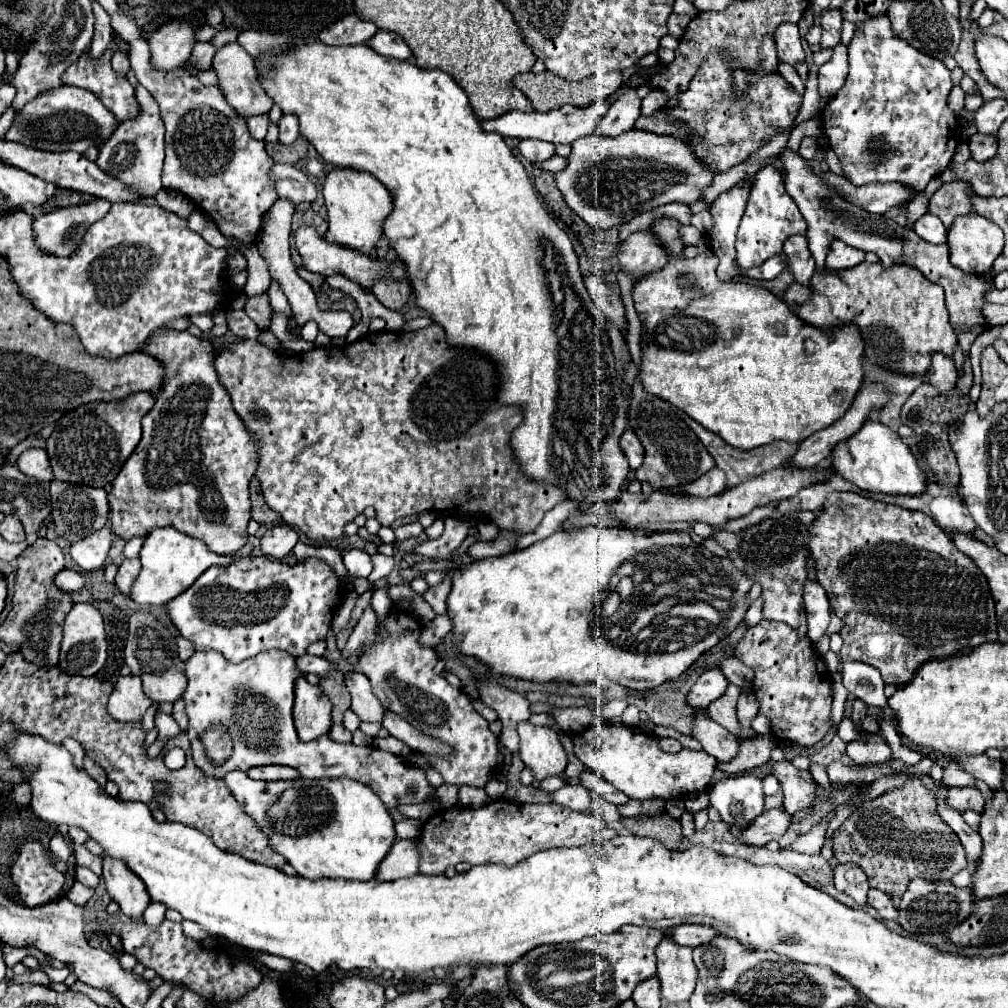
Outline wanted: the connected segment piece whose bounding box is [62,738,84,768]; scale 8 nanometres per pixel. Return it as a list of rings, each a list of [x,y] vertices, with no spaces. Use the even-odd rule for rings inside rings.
[[[66,738],[64,742],[62,742],[62,746],[74,756],[74,762],[76,762],[76,766],[78,768],[82,768],[82,758],[84,758],[84,750],[82,750],[82,746],[74,740],[74,738]]]

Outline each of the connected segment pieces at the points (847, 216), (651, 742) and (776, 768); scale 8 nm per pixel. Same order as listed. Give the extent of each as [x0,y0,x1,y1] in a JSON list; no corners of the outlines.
[[778,148,994,332],[574,722,716,800],[772,764,814,812]]

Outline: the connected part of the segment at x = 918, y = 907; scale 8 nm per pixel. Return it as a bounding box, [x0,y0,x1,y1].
[898,878,974,934]

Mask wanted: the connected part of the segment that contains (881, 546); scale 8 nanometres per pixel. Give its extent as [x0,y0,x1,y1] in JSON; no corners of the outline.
[810,492,998,686]

